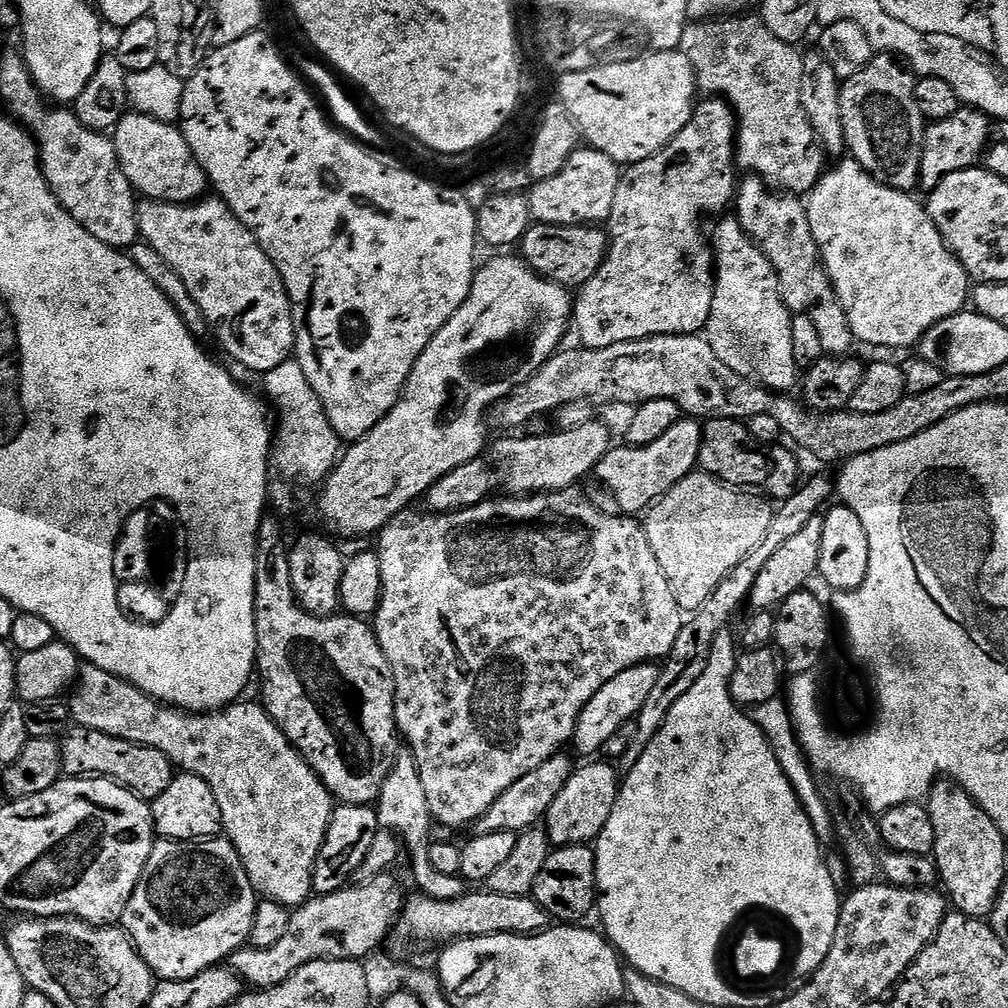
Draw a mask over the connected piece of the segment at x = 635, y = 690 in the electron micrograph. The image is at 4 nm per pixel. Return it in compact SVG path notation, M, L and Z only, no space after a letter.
M655 663L635 664L633 668L622 670L582 710L582 714L576 723L576 734L574 745L584 758L592 758L595 752L599 753L604 747L606 738L610 738L614 733L621 731L625 727L624 723L635 721L636 715L642 710L646 698L650 698L650 693L654 691L654 682L658 682L659 667Z

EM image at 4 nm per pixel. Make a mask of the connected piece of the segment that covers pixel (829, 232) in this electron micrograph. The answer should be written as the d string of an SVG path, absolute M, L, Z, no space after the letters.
M851 158L841 159L834 168L829 167L824 175L820 177L820 181L812 187L811 192L806 196L806 207L808 217L810 218L810 230L814 234L814 242L818 249L819 259L822 261L822 268L828 271L828 276L832 279L832 288L835 299L846 310L846 314L850 318L850 330L856 335L857 341L862 345L873 344L876 348L908 348L919 345L924 339L926 333L938 322L942 322L946 318L950 318L954 314L965 311L966 305L970 300L970 277L968 271L958 262L958 258L950 249L948 243L942 238L942 234L938 230L938 226L934 226L934 222L930 218L927 207L923 203L920 204L915 200L915 195L899 192L896 188L886 186L882 182L878 182L866 170L862 170L862 166L857 160Z

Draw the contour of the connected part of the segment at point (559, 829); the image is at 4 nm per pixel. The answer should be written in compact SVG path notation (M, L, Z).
M584 762L581 768L579 765L573 771L570 782L562 786L558 798L550 802L550 810L544 815L542 827L548 833L549 842L556 848L564 848L568 844L591 845L600 837L606 822L610 822L610 814L616 808L622 783L617 765L612 762L592 763L596 762Z

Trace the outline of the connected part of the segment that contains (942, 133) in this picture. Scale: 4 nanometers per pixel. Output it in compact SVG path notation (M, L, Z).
M961 107L958 114L945 120L931 121L924 129L919 187L924 188L925 193L933 192L938 186L938 182L942 182L942 178L946 178L958 170L977 167L981 163L984 153L988 151L993 136L994 124L990 117L971 107Z

